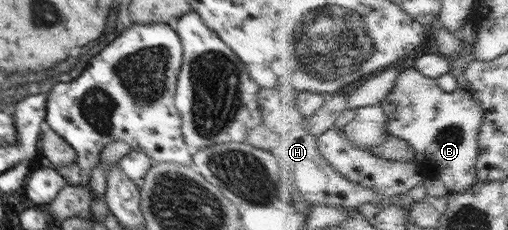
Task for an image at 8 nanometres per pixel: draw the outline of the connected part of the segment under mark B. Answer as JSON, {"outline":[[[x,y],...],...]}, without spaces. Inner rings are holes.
{"outline":[[[414,66],[401,74],[396,89],[388,95],[381,106],[390,118],[389,130],[391,134],[410,142],[417,150],[417,160],[415,162],[418,162],[421,167],[430,167],[430,170],[434,170],[435,176],[441,177],[441,180],[453,195],[465,193],[478,183],[479,158],[483,154],[481,132],[483,132],[482,126],[487,111],[484,110],[480,101],[471,91],[460,88],[456,92],[447,92],[440,87],[438,79],[424,75]]]}

